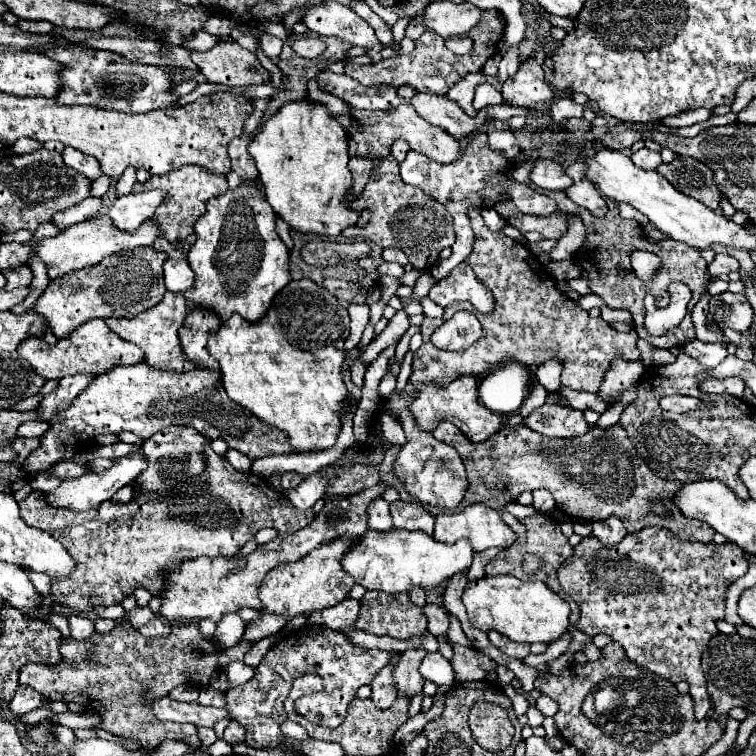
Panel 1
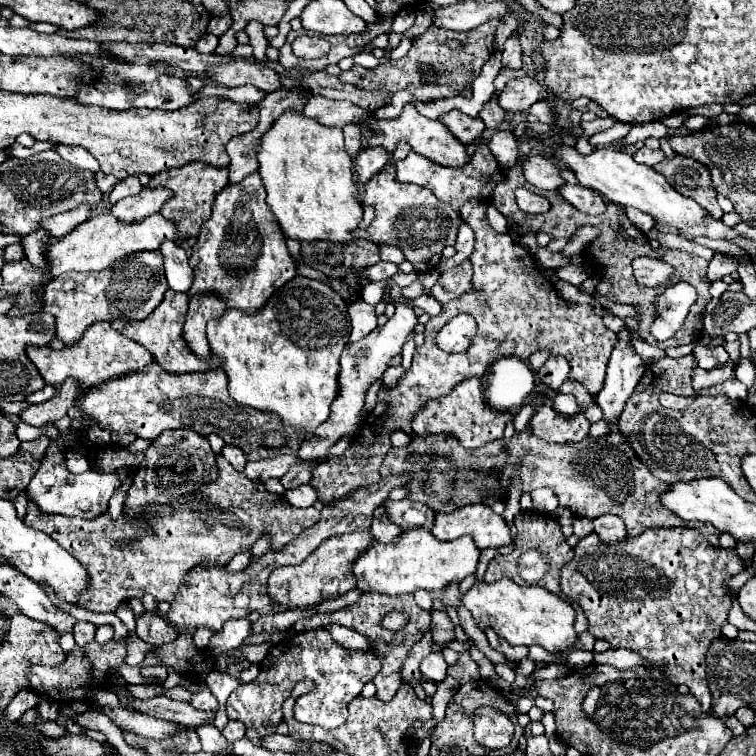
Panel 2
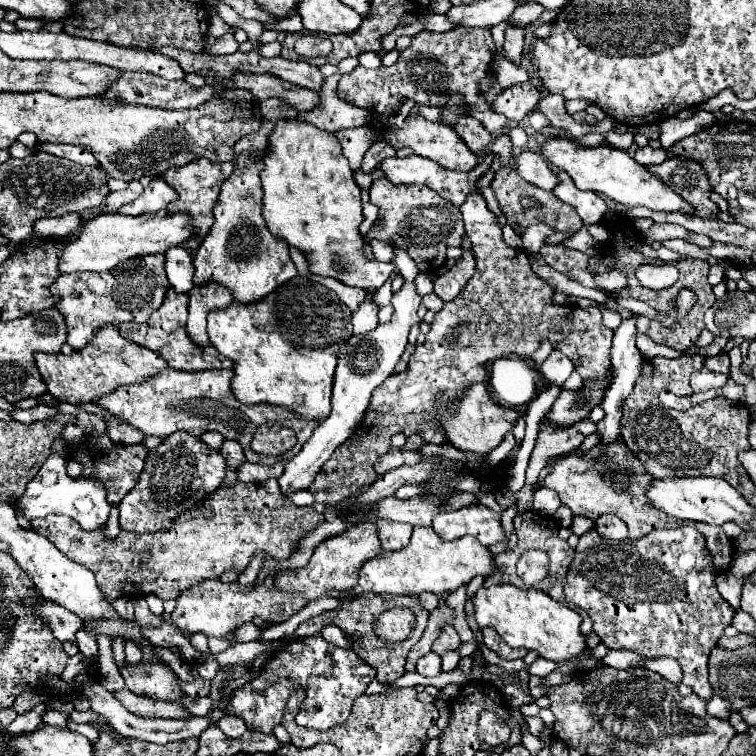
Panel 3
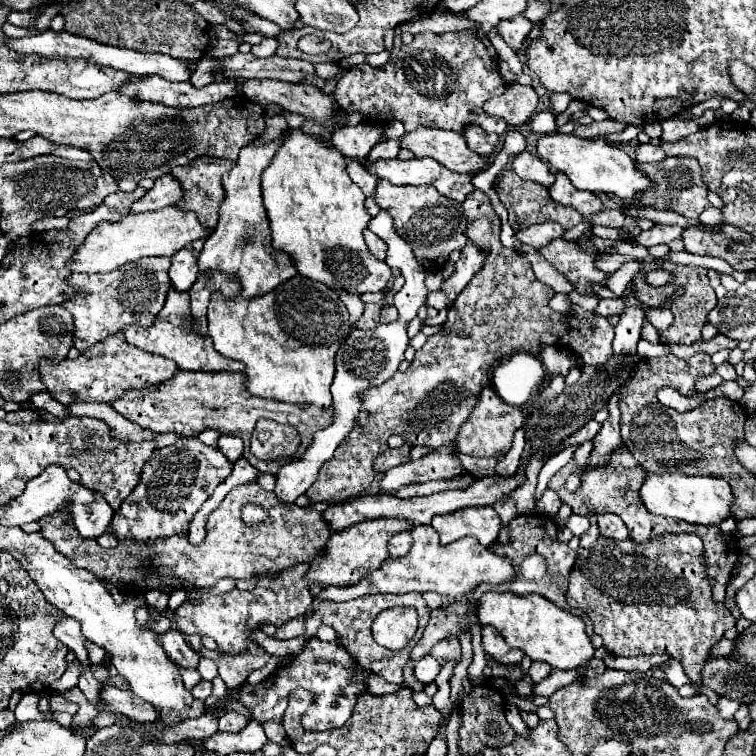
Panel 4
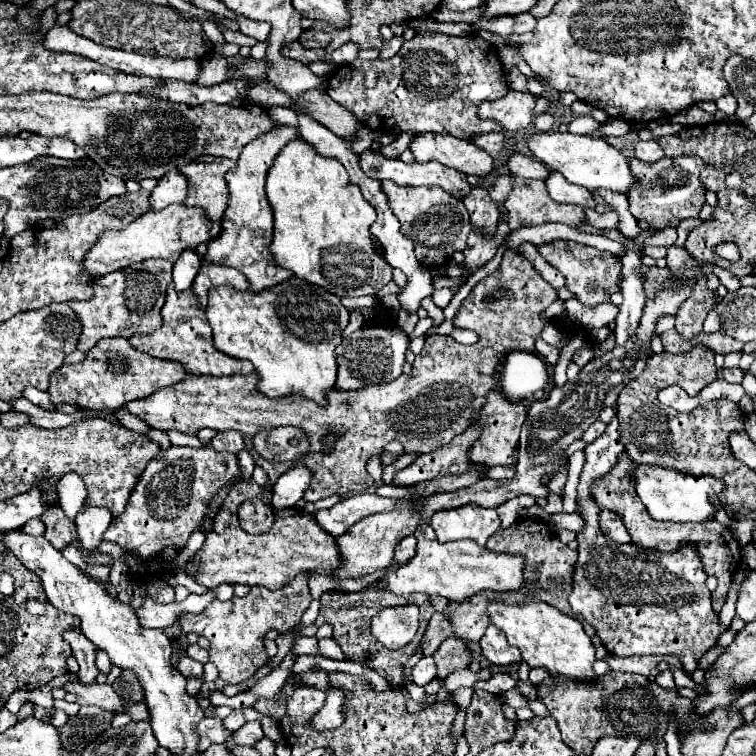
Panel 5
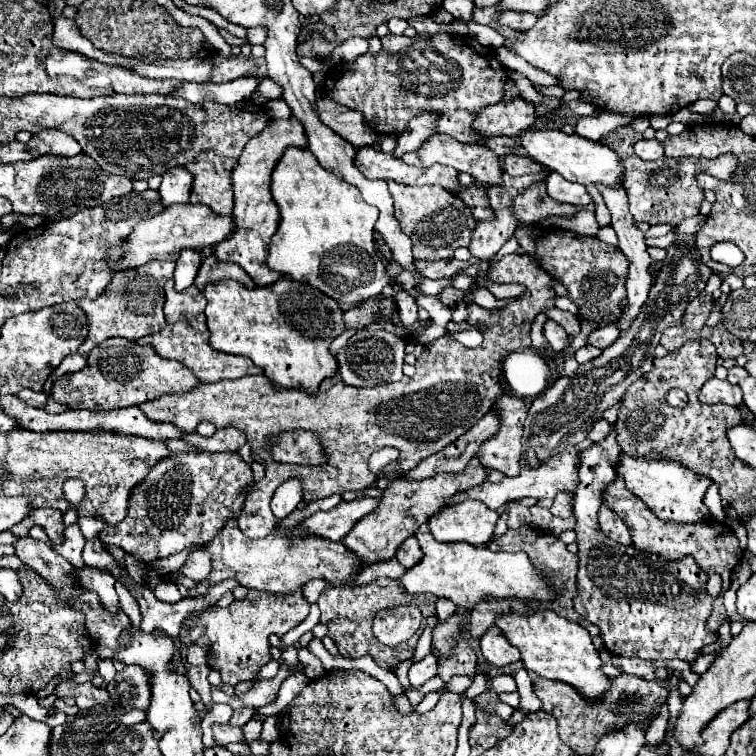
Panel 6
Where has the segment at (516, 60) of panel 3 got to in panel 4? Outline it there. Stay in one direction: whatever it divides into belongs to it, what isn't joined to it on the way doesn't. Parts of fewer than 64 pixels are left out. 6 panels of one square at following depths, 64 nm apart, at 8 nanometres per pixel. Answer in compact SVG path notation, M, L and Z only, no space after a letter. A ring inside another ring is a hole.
M516 16L512 20L502 20L498 24L498 32L504 38L504 42L512 50L520 50L522 42L526 40L526 34L532 30L532 24L524 16Z

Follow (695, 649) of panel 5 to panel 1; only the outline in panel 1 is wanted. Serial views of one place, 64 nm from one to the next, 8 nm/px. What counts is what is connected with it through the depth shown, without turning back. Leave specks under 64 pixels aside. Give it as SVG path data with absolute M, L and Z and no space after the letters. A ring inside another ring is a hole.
M614 360L608 376L604 376L604 382L600 386L600 398L606 404L612 404L628 386L632 386L642 376L642 364L640 362L626 362L626 360ZM650 526L650 528L644 528L640 532L634 532L634 534L626 534L624 540L612 548L604 548L596 536L586 536L578 546L574 546L574 554L564 560L564 564L558 568L558 580L562 584L562 590L568 598L572 598L578 606L580 606L580 618L578 618L578 624L576 628L588 636L596 636L596 634L610 634L614 642L618 642L626 656L636 662L638 666L658 674L660 678L664 680L670 680L670 682L680 682L680 680L686 680L690 684L690 696L694 700L694 716L696 720L704 720L708 710L712 708L712 702L708 698L708 690L706 690L706 678L704 678L704 672L702 672L702 666L700 666L700 658L702 658L702 652L704 648L708 646L708 640L718 632L716 628L716 620L722 620L724 618L724 592L726 588L730 586L732 580L736 580L738 576L742 576L744 572L748 570L748 560L746 560L746 554L744 550L738 546L738 544L732 544L732 542L724 542L724 544L716 544L716 542L708 542L708 544L702 544L702 542L682 542L678 540L670 530L666 528L660 528L660 526Z

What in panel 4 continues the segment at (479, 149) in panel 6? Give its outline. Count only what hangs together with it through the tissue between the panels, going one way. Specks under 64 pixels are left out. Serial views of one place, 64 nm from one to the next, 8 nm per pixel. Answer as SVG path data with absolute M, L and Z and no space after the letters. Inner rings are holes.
M418 126L400 138L402 148L414 152L416 158L434 158L454 172L480 172L486 168L486 158L472 152L462 134L452 130Z

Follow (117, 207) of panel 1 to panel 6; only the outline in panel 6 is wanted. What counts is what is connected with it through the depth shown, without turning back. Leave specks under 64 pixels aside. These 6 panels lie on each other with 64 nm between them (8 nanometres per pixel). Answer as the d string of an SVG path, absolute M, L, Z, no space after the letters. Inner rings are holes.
M174 168L172 172L164 172L162 184L158 188L160 202L164 206L176 202L188 202L190 188L192 188L192 174L186 168Z

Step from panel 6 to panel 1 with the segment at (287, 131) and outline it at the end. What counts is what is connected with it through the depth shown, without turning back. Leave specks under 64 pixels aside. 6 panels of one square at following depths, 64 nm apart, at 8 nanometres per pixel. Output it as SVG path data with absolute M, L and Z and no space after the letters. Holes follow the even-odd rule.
M242 182L236 190L228 190L206 202L206 214L202 214L194 224L196 242L188 252L188 264L196 274L194 286L184 292L190 308L204 308L226 322L232 314L240 314L248 322L258 322L268 312L272 298L290 282L288 272L288 248L278 238L274 230L276 214L268 208L268 202L260 194L254 182Z

